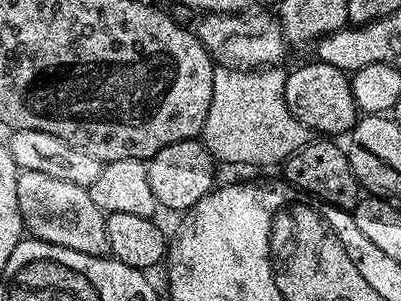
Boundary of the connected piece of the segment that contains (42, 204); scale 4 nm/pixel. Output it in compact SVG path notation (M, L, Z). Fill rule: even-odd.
M23 170L18 176L18 211L24 220L24 228L35 240L65 245L86 255L107 257L105 214L94 207L87 189L66 183L66 179L54 179L42 175L42 171Z

